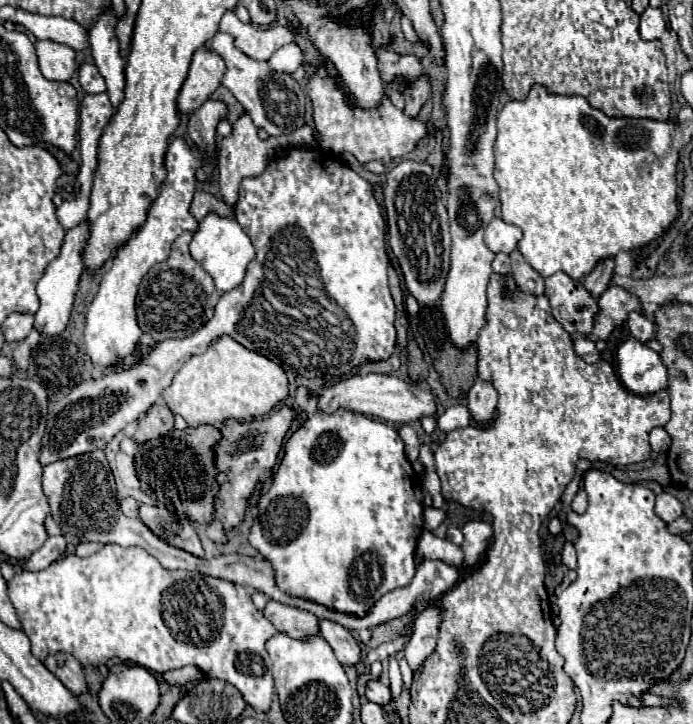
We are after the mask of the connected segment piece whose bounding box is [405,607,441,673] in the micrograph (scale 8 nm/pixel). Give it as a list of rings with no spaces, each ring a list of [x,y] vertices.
[[[429,607],[415,619],[411,639],[405,649],[405,659],[413,673],[419,671],[421,663],[435,651],[437,645],[437,629],[441,623],[441,611],[437,607]]]

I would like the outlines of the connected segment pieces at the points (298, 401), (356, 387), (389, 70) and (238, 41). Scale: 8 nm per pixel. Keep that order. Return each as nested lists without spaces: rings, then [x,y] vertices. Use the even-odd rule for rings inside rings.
[[[298,387],[295,395],[295,408],[307,412],[309,415],[318,411],[318,401],[315,394],[305,387]]]
[[[353,375],[345,381],[335,383],[333,387],[319,391],[319,409],[325,413],[333,413],[337,409],[349,409],[363,415],[373,415],[385,419],[389,423],[411,423],[429,415],[437,415],[437,403],[433,389],[405,383],[395,375]]]
[[[381,49],[377,51],[377,59],[379,59],[379,73],[387,89],[399,89],[399,85],[393,81],[393,77],[397,75],[403,75],[407,83],[423,75],[423,65],[415,55],[399,55],[395,51]]]
[[[227,11],[221,19],[223,33],[235,39],[235,47],[247,57],[257,61],[269,61],[269,57],[283,45],[293,43],[293,31],[289,27],[267,27],[259,29],[255,25],[245,25],[237,19],[233,11]]]

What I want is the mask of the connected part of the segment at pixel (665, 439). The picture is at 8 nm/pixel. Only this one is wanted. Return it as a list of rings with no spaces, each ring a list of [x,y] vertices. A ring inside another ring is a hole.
[[[655,427],[649,433],[649,443],[654,452],[665,453],[669,449],[669,445],[671,445],[671,437],[667,435],[667,431],[663,427]]]

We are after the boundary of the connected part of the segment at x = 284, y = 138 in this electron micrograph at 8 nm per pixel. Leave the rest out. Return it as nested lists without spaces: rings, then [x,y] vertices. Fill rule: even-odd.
[[[245,113],[239,117],[239,121],[233,125],[233,133],[219,143],[219,189],[223,195],[223,201],[227,205],[235,205],[239,199],[239,185],[245,177],[259,177],[266,169],[268,163],[274,158],[275,147],[305,147],[310,149],[319,148],[318,143],[313,138],[313,129],[305,125],[296,129],[293,133],[270,137],[267,140],[259,139],[257,127],[253,125],[251,117]],[[245,153],[245,155],[243,155]]]

